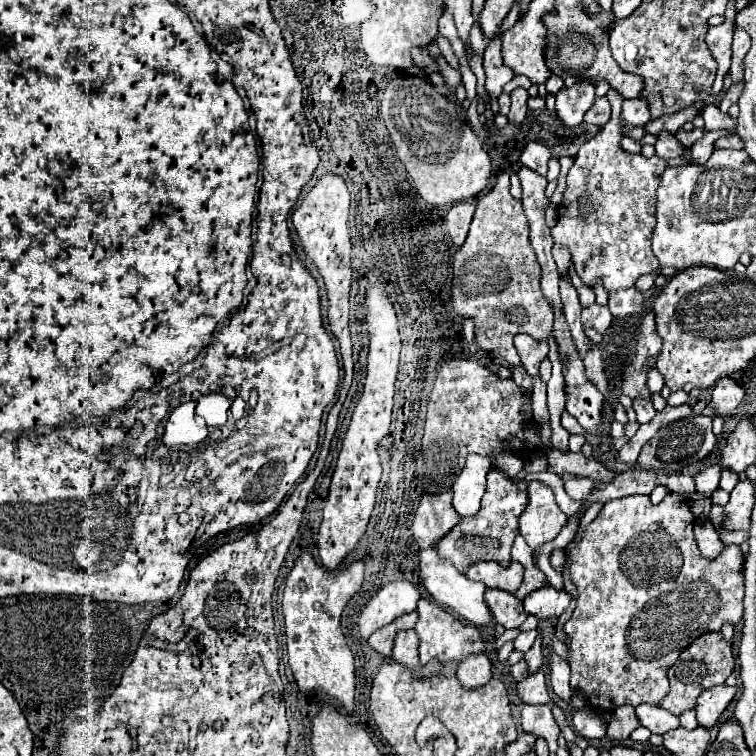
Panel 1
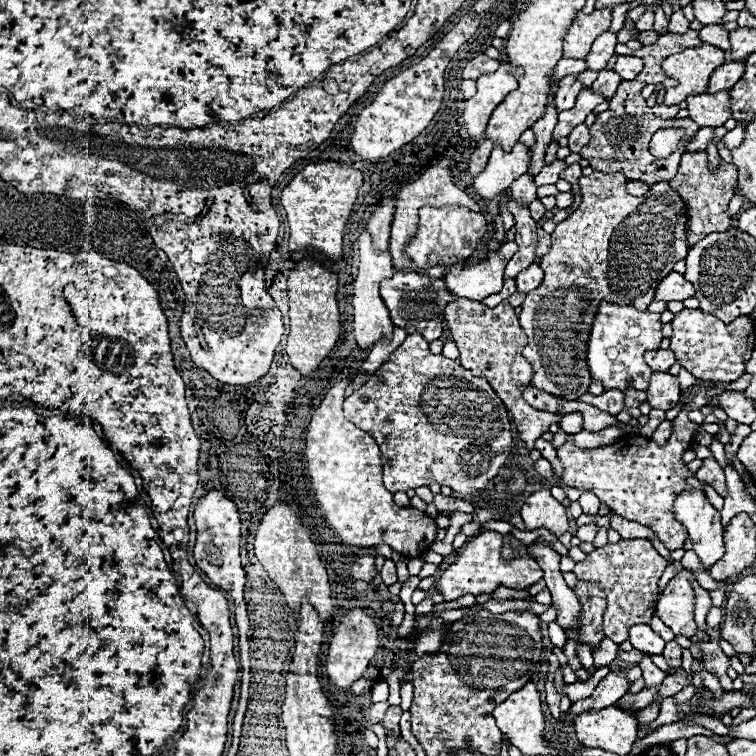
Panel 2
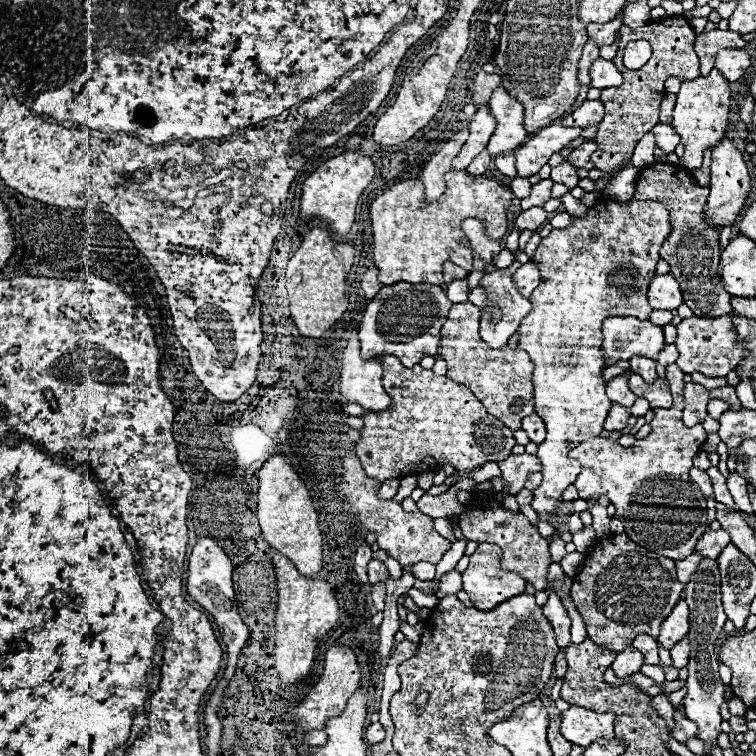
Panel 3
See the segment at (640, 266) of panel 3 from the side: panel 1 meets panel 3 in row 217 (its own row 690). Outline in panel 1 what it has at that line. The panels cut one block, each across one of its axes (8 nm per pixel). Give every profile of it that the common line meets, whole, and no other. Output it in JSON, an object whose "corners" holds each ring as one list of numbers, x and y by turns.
{"corners":[[668,492,666,500,656,504,656,506,650,502,648,494,630,494,630,496,624,496,624,498,606,502,602,506,602,510,598,512,598,516,586,526,582,542,576,548,570,550,570,572,572,572,572,582,578,590,578,600,576,600,576,608,572,612,572,618,564,624,564,632,570,636,570,642,568,642,568,648,570,648,568,664,572,668,570,686,584,690,584,694,588,696,588,702,596,710,616,710,622,704,630,704,630,706,658,704,658,700,662,700,668,694,668,670,676,662,680,652,686,646,690,646,690,642,694,642,694,638,698,638,706,632,720,632,726,622,736,626,742,620,742,616,744,616,744,608,742,608,742,600,744,600,744,574,742,574,744,554,738,546,730,544,730,546,722,548,718,558,714,558,714,560,704,558,698,550,696,540,694,540,694,522,696,522,696,514,690,508,690,500,682,494]]}

